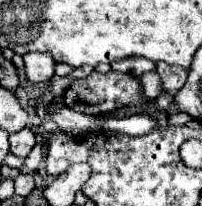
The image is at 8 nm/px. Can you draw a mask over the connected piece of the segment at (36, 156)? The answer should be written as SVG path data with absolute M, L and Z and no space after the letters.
M36 134L36 147L34 147L34 151L28 155L26 167L28 167L30 171L36 171L36 169L42 165L42 161L44 161L44 153L46 153L44 138L41 134Z

